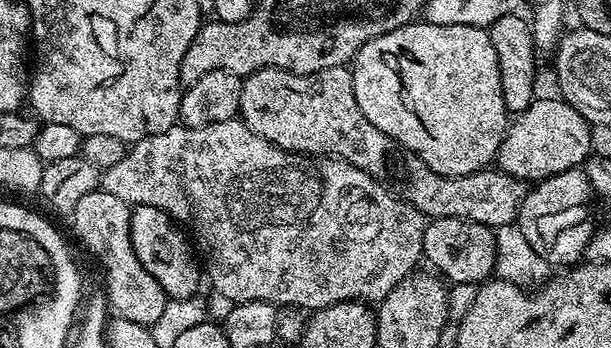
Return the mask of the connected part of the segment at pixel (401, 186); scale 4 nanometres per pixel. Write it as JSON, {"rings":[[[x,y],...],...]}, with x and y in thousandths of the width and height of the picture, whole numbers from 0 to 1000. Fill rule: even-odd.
{"rings":[[[568,190],[527,198],[520,210],[506,216],[484,216],[480,204],[462,204],[455,193],[432,193],[427,204],[419,204],[399,227],[391,339],[399,345],[399,356],[417,388],[440,399],[444,411],[452,422],[460,422],[465,434],[496,440],[506,451],[558,457],[573,474],[592,483],[601,503],[609,503],[624,520],[642,514],[640,534],[666,580],[676,583],[702,632],[750,624],[807,658],[830,641],[843,644],[854,578],[867,546],[859,517],[835,509],[827,491],[817,486],[794,486],[768,503],[710,497],[710,486],[699,480],[676,434],[663,434],[658,414],[645,405],[632,382],[625,382],[625,371],[606,359],[606,348],[599,348],[599,325],[586,313],[586,290],[579,279],[576,210]]]}

